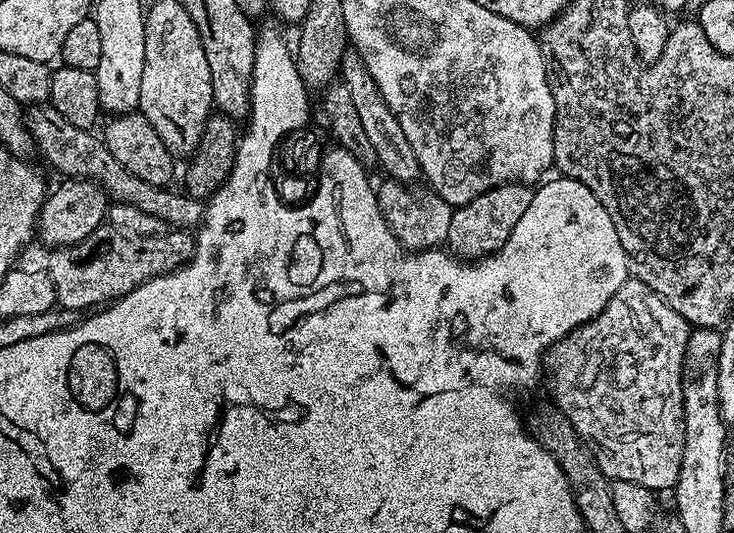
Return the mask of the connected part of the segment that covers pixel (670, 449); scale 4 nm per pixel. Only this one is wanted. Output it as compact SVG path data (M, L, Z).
M629 278L618 286L618 290L610 298L610 302L597 314L594 319L587 320L582 326L578 326L573 332L568 332L561 340L554 342L548 349L542 364L546 369L546 380L552 387L552 400L555 407L570 422L570 426L580 438L580 443L588 449L594 462L599 466L602 474L610 481L621 480L622 482L638 482L638 486L651 488L653 492L663 493L663 488L675 489L678 482L678 470L682 470L682 450L684 449L684 395L682 394L682 382L684 381L684 355L688 345L690 326L673 310L667 302L646 282Z

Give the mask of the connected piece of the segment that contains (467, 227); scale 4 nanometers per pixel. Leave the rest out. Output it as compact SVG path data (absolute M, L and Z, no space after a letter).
M509 182L499 184L497 188L478 194L478 198L459 205L450 218L447 247L461 258L479 258L499 252L506 238L510 238L514 226L518 226L518 218L526 214L526 206L530 206L532 194L533 189L529 185Z

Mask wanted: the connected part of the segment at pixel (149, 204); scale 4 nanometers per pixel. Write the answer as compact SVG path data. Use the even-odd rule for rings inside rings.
M44 102L33 103L27 109L26 123L35 149L48 159L48 164L54 171L61 172L61 177L93 180L113 201L138 206L138 210L146 210L146 214L154 214L154 218L162 218L162 222L176 230L192 230L201 223L202 204L197 197L187 194L179 196L176 192L168 192L172 190L167 187L151 184L130 174L130 170L126 170L126 166L121 166L118 158L110 154L103 139L95 131L66 122L66 118L62 118L56 108Z

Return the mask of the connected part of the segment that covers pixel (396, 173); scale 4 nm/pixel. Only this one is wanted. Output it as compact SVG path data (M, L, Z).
M355 50L344 53L344 60L340 64L339 79L350 90L350 98L354 98L354 107L358 110L358 118L362 122L370 146L374 146L375 163L385 168L387 175L401 184L415 185L421 179L422 173L418 158L414 158L414 150L410 150L410 141L398 123L398 118L382 98L378 86L374 86L374 78L370 78L370 70L362 62L362 58Z

